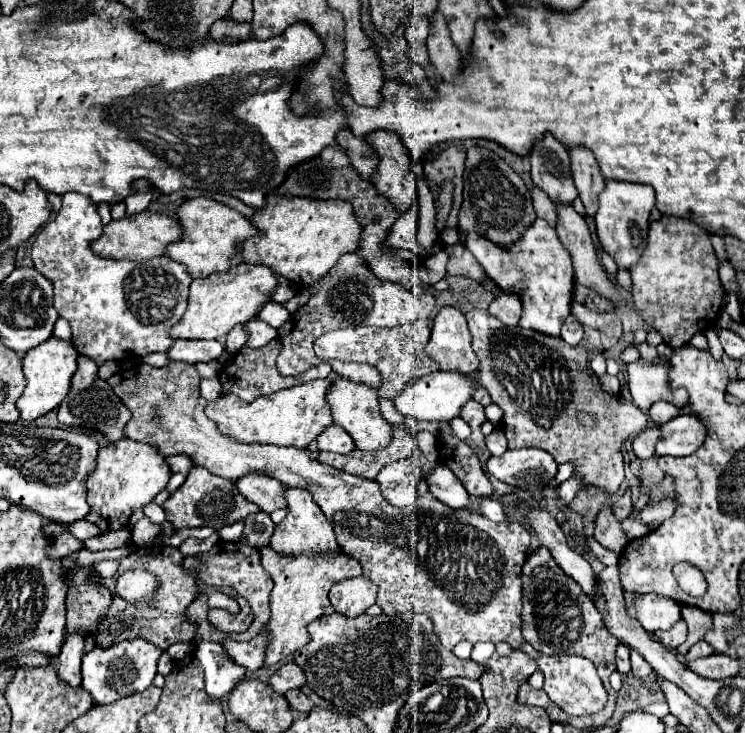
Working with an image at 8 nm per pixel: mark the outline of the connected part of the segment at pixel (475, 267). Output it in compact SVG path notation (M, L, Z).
M456 244L456 246L448 246L448 274L450 276L462 276L468 280L482 280L484 278L484 270L478 264L478 260L470 254L470 250L464 244Z

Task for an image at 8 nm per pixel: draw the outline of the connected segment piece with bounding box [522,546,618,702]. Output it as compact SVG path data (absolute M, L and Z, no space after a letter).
M540 546L530 554L522 566L522 636L540 654L578 654L588 658L608 692L608 702L616 702L616 692L610 688L608 676L616 670L616 646L618 640L604 628L602 616L594 602L580 590L580 584L572 580L554 562L548 548Z

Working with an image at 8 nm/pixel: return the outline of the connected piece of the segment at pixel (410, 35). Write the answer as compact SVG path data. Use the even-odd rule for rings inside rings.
M414 14L410 18L410 24L406 28L406 38L410 44L408 56L420 64L420 66L428 66L428 52L426 52L426 36L428 36L428 18L426 16L418 16Z

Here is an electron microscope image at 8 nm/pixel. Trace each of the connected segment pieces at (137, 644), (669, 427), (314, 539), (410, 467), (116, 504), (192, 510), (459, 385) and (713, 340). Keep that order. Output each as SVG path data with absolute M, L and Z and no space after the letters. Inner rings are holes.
M144 638L118 642L108 648L94 646L82 658L82 686L90 692L96 704L110 704L124 696L144 692L156 676L156 664L162 652L164 650Z
M680 414L662 426L662 438L656 444L656 454L688 456L696 452L706 438L706 426L692 414Z
M300 488L286 490L286 500L288 500L290 514L274 530L272 540L270 540L272 550L278 552L278 554L284 554L284 556L306 554L306 556L328 556L328 558L334 558L340 552L340 546L336 542L332 524L324 518L324 514L316 506L316 502L312 502L312 496L308 494L308 490L300 490Z
M416 454L392 462L380 470L376 482L382 494L394 506L406 508L416 500L416 484L422 480L422 462Z
M122 438L118 442L110 442L98 454L98 466L88 476L88 506L90 514L86 516L88 522L106 528L102 532L128 528L134 524L136 518L142 518L142 508L154 500L158 492L166 488L170 480L170 468L164 456L158 452L156 446L132 438ZM116 526L116 528L114 528Z
M196 466L186 482L172 492L172 496L164 502L164 512L166 520L176 528L196 528L196 526L218 526L218 522L238 522L250 514L260 512L256 504L250 504L238 490L232 480L220 478L206 468Z
M432 372L424 378L418 378L414 384L402 390L402 394L394 400L396 410L400 414L412 414L418 420L428 420L428 422L442 422L442 420L452 420L460 414L460 408L472 400L472 394L476 390L476 382L460 372Z
M708 330L708 332L706 332L706 338L708 338L708 342L710 342L710 350L708 350L708 352L710 352L716 360L722 360L724 350L722 350L722 346L720 346L720 340L718 340L716 332L714 332L714 330Z

